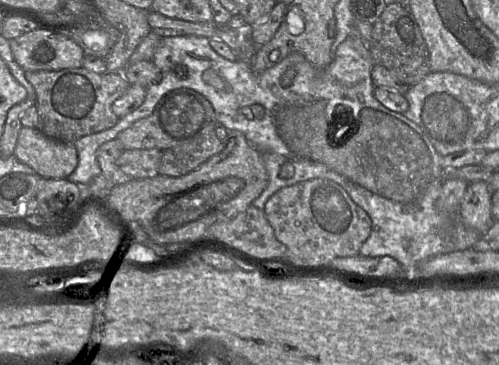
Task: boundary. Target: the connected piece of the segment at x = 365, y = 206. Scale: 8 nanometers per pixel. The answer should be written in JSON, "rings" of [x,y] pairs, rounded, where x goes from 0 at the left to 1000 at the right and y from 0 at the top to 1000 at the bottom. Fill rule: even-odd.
{"rings":[[[351,99],[351,101],[325,101],[307,156],[307,173],[323,197],[323,216],[319,225],[311,225],[301,230],[293,244],[293,266],[289,279],[267,307],[255,312],[246,323],[240,323],[236,337],[224,351],[212,353],[208,359],[180,367],[168,373],[148,389],[154,422],[156,422],[156,452],[150,466],[138,479],[134,488],[138,496],[154,501],[154,504],[178,504],[184,490],[196,482],[202,474],[202,463],[194,444],[194,414],[198,403],[216,389],[220,384],[232,381],[236,367],[246,356],[261,348],[275,329],[297,321],[319,282],[319,277],[339,252],[359,244],[359,241],[377,241],[385,244],[401,258],[405,258],[425,288],[433,332],[441,334],[451,345],[457,359],[475,356],[489,367],[495,386],[513,405],[523,422],[531,463],[537,477],[537,504],[527,526],[507,551],[507,562],[521,573],[529,575],[531,559],[535,548],[557,521],[569,512],[585,510],[595,501],[623,493],[629,488],[647,488],[663,493],[677,507],[681,507],[701,537],[701,542],[713,556],[719,567],[723,567],[741,595],[745,605],[745,630],[739,649],[729,660],[729,666],[721,677],[719,696],[733,704],[762,704],[762,701],[782,701],[796,712],[806,729],[838,729],[838,721],[874,701],[882,696],[896,696],[910,688],[934,685],[948,677],[948,671],[964,652],[966,641],[960,638],[936,619],[932,619],[926,608],[922,608],[918,595],[918,581],[886,581],[874,570],[874,551],[882,537],[884,510],[888,504],[888,460],[884,455],[884,427],[876,419],[870,400],[858,375],[848,364],[846,353],[830,334],[820,329],[810,318],[808,310],[790,307],[780,301],[772,290],[768,290],[747,258],[752,236],[747,233],[743,214],[743,192],[749,178],[745,162],[733,162],[725,156],[707,129],[707,101],[701,99],[693,104],[675,132],[673,145],[667,156],[665,170],[651,189],[635,189],[627,178],[623,178],[607,148],[599,142],[587,142],[569,159],[563,170],[555,173],[547,184],[531,192],[525,200],[513,203],[507,197],[501,170],[485,170],[485,167],[459,167],[445,153],[441,153],[435,142],[431,142],[421,121],[419,107],[405,99]],[[355,175],[371,178],[375,186],[375,203],[371,211],[359,214],[349,200],[349,181]],[[585,192],[589,197],[589,214],[583,230],[577,238],[569,238],[563,230],[565,205],[577,195]],[[719,334],[717,359],[709,362],[709,356],[701,359],[687,381],[681,381],[685,370],[693,364],[693,359],[713,340],[707,337]],[[687,340],[693,353],[685,356],[685,367],[679,370],[679,389],[665,392],[661,373],[665,359],[675,351],[677,342]]]}

